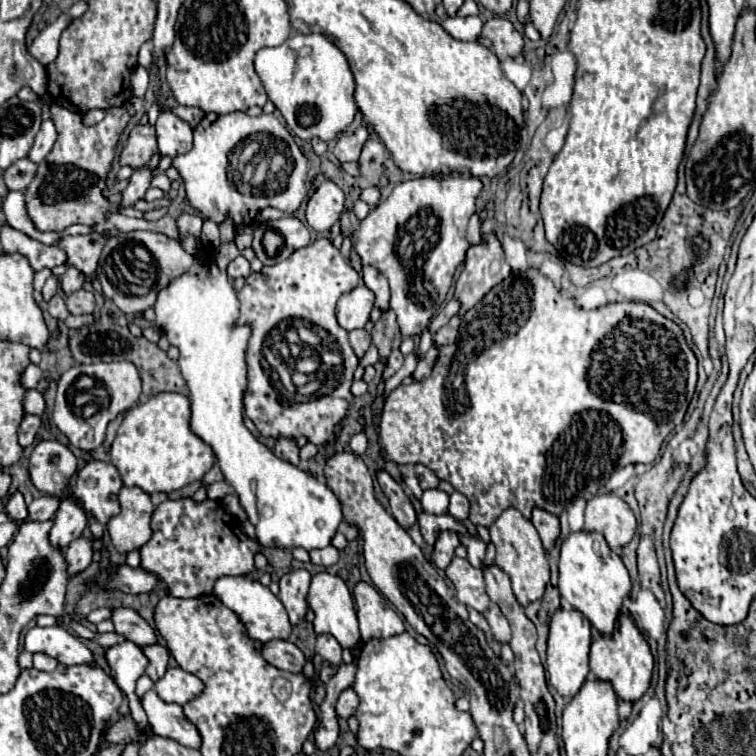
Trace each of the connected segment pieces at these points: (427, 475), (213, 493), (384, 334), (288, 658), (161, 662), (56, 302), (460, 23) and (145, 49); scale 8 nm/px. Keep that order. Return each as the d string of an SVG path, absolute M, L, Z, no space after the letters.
M415 465L415 475L419 479L421 489L435 489L439 485L439 479L433 475L431 469L427 469L425 465Z
M213 481L207 485L207 497L209 499L215 499L215 501L221 501L229 491L229 485L225 481Z
M387 311L379 317L379 321L373 325L371 335L373 335L373 343L379 349L379 361L385 365L391 353L391 345L395 339L395 329L397 329L397 321L395 321L395 313Z
M291 641L265 643L263 657L265 657L267 663L275 665L277 669L285 669L285 671L291 671L291 673L301 673L303 665L305 665L303 651L297 645L293 645Z
M151 645L151 647L141 647L143 653L149 659L149 667L147 667L147 675L151 681L157 681L165 675L167 669L167 659L169 659L169 651L163 645Z
M55 295L55 297L49 301L49 309L47 309L47 311L49 311L51 317L55 317L55 319L59 319L59 321L67 319L67 315L69 315L69 311L67 311L65 301L63 301L61 295Z
M447 17L443 29L459 41L477 41L481 35L481 19L479 17Z
M147 41L147 43L143 43L143 47L141 47L141 51L139 51L139 63L143 65L143 67L151 67L151 63L153 63L153 41Z

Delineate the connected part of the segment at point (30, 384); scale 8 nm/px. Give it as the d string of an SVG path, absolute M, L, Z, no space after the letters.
M29 365L23 373L21 373L21 379L19 379L19 383L25 387L25 389L33 389L35 385L37 385L37 381L41 379L41 369L37 367L37 365Z

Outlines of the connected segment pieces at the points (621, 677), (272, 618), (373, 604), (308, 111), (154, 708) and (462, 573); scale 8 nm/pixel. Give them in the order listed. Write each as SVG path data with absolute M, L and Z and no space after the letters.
M625 613L619 615L613 635L609 635L609 637L595 635L589 657L591 657L589 663L591 663L593 675L599 681L609 681L619 699L633 703L633 701L641 699L645 695L645 691L649 689L651 673L653 673L653 655L631 615L625 615Z
M248 576L221 577L217 579L213 593L241 617L241 621L247 627L247 633L253 639L259 639L265 643L271 639L287 639L291 635L291 623L283 603L269 591L269 587L263 587L259 581L251 581Z
M359 581L353 589L353 597L363 641L373 637L393 637L405 631L401 617L391 609L387 599L383 599L375 587Z
M293 33L279 47L263 47L255 57L255 71L259 73L269 101L281 111L289 129L301 139L321 137L331 141L351 125L355 117L355 81L345 55L327 37L311 33Z
M151 689L141 699L141 705L149 717L149 727L155 735L169 737L189 749L201 747L201 735L197 727L185 717L181 705L165 703L163 699L159 699L155 689Z
M453 561L447 567L447 579L453 583L455 597L459 603L477 609L479 613L487 611L491 601L487 599L485 593L485 581L481 569L473 569L467 561Z

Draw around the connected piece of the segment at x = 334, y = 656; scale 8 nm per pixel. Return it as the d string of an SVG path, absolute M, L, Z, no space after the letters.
M317 635L317 643L315 643L315 651L325 659L329 661L331 665L341 665L341 645L337 643L337 639L333 635Z

